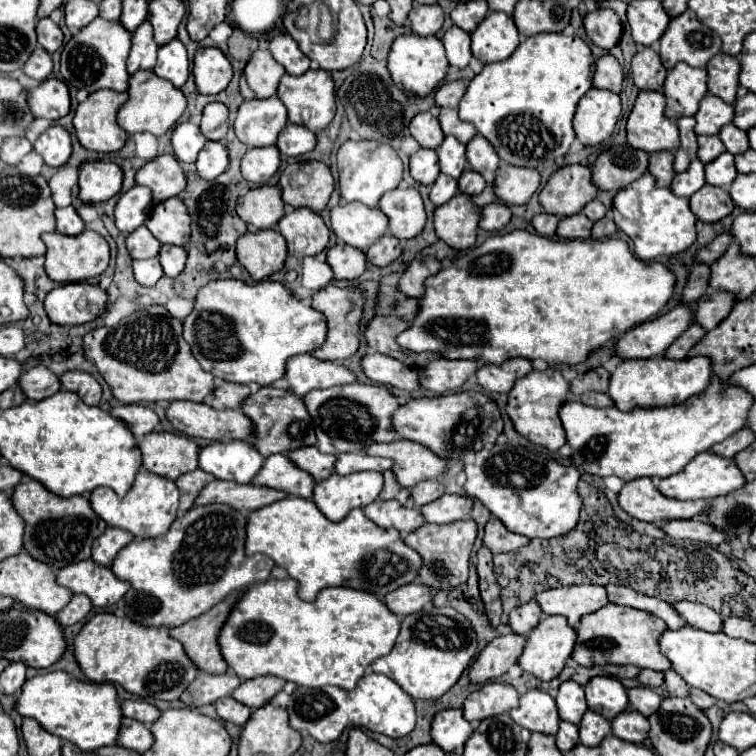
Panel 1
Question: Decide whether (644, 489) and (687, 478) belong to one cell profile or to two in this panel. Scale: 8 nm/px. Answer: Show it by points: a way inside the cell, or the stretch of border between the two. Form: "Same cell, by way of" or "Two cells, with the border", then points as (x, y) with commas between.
Two cells, with the border (656, 483), (658, 491), (660, 491), (662, 495), (665, 495), (670, 499), (677, 499), (678, 501), (695, 501), (700, 499), (709, 500)

